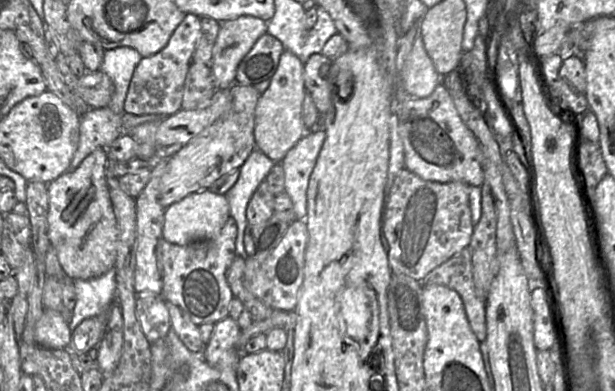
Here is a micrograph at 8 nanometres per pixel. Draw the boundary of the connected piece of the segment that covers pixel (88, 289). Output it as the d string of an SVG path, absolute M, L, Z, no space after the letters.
M116 268L97 278L75 279L74 286L76 303L68 324L72 333L83 320L109 312L117 293Z

